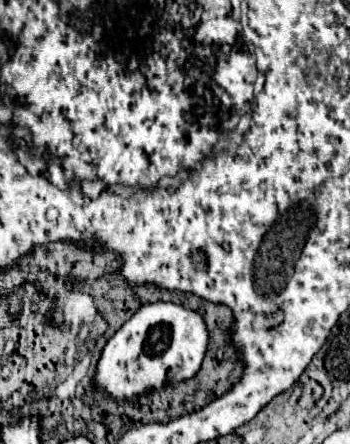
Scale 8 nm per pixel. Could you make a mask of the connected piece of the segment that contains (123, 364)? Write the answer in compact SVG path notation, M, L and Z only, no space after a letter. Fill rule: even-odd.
M172 302L142 304L132 318L108 340L96 368L94 384L114 398L136 398L152 388L192 378L202 364L208 346L204 318L190 308Z

